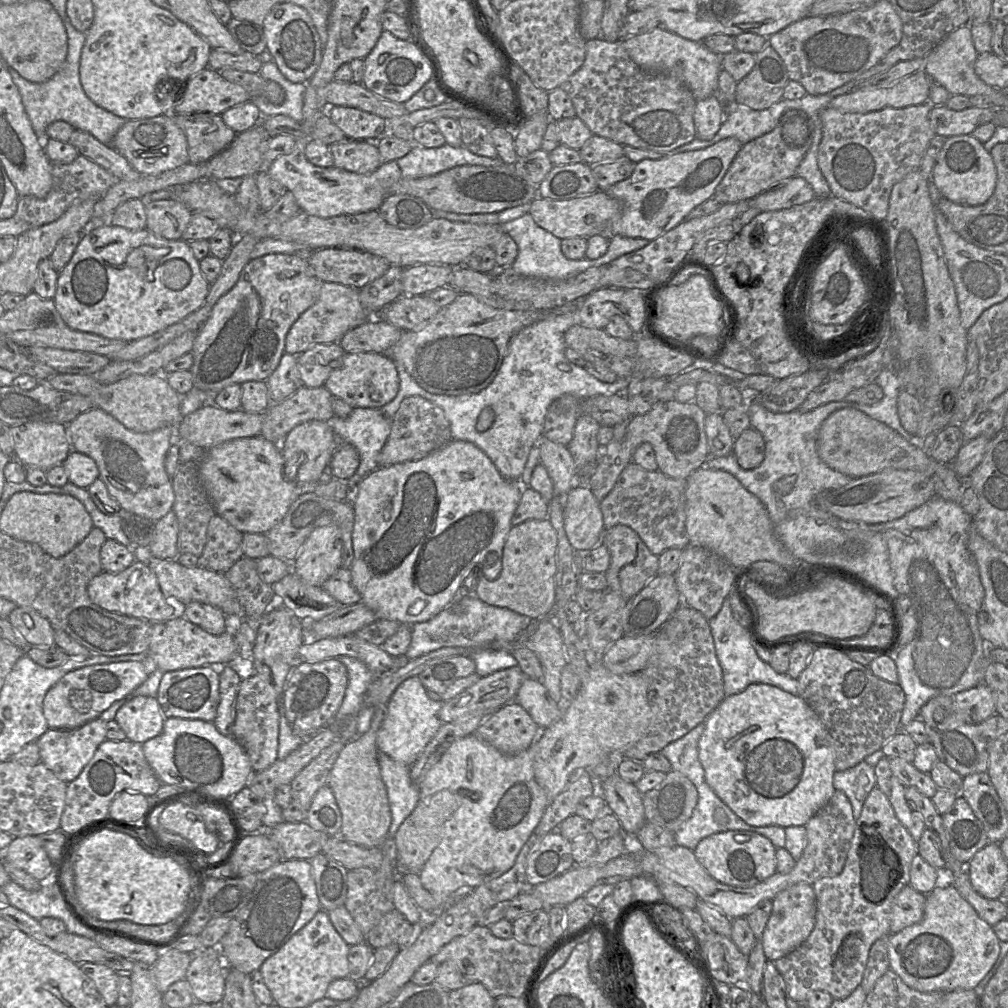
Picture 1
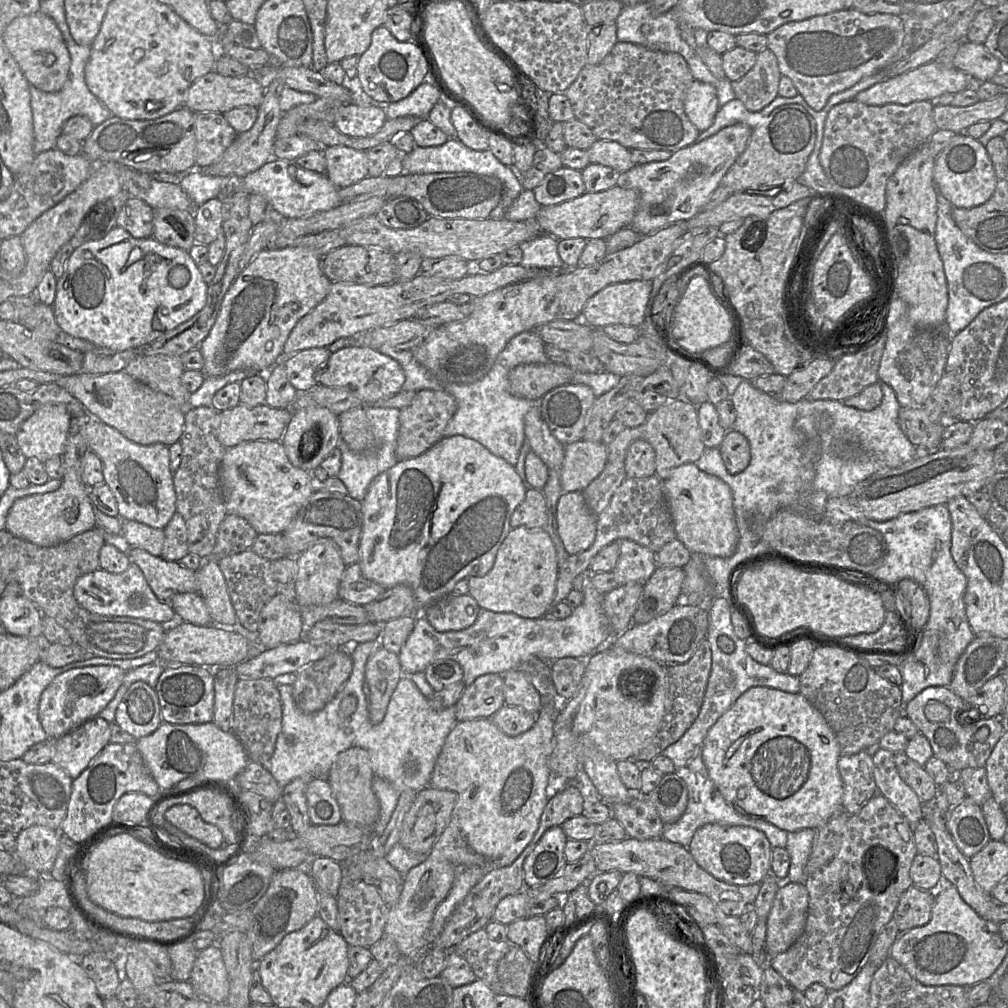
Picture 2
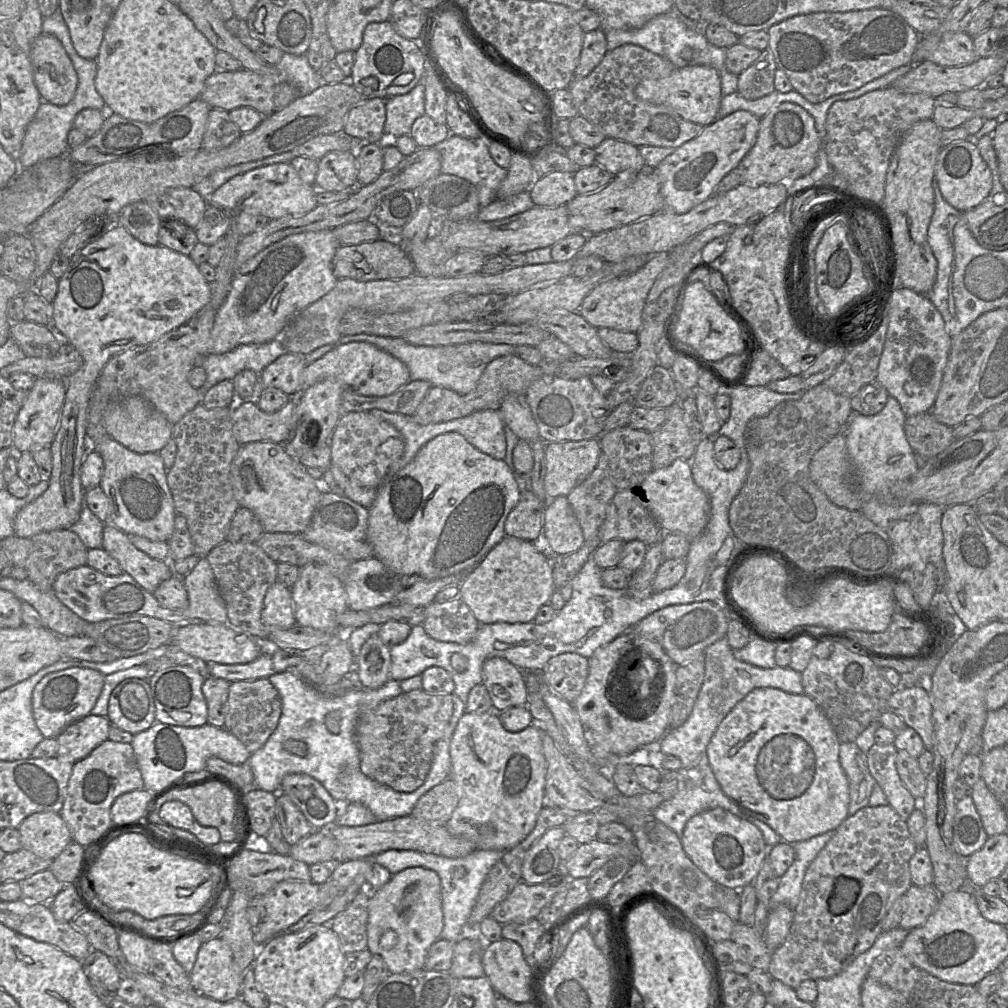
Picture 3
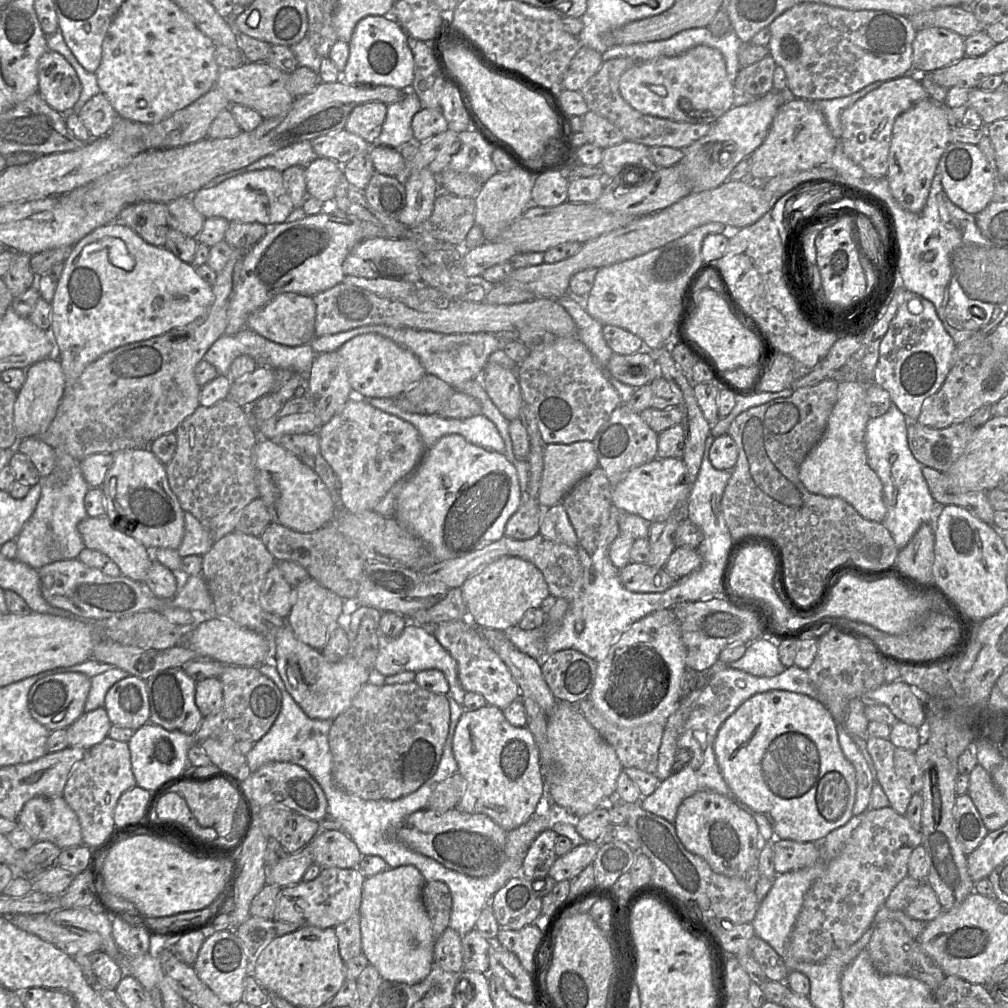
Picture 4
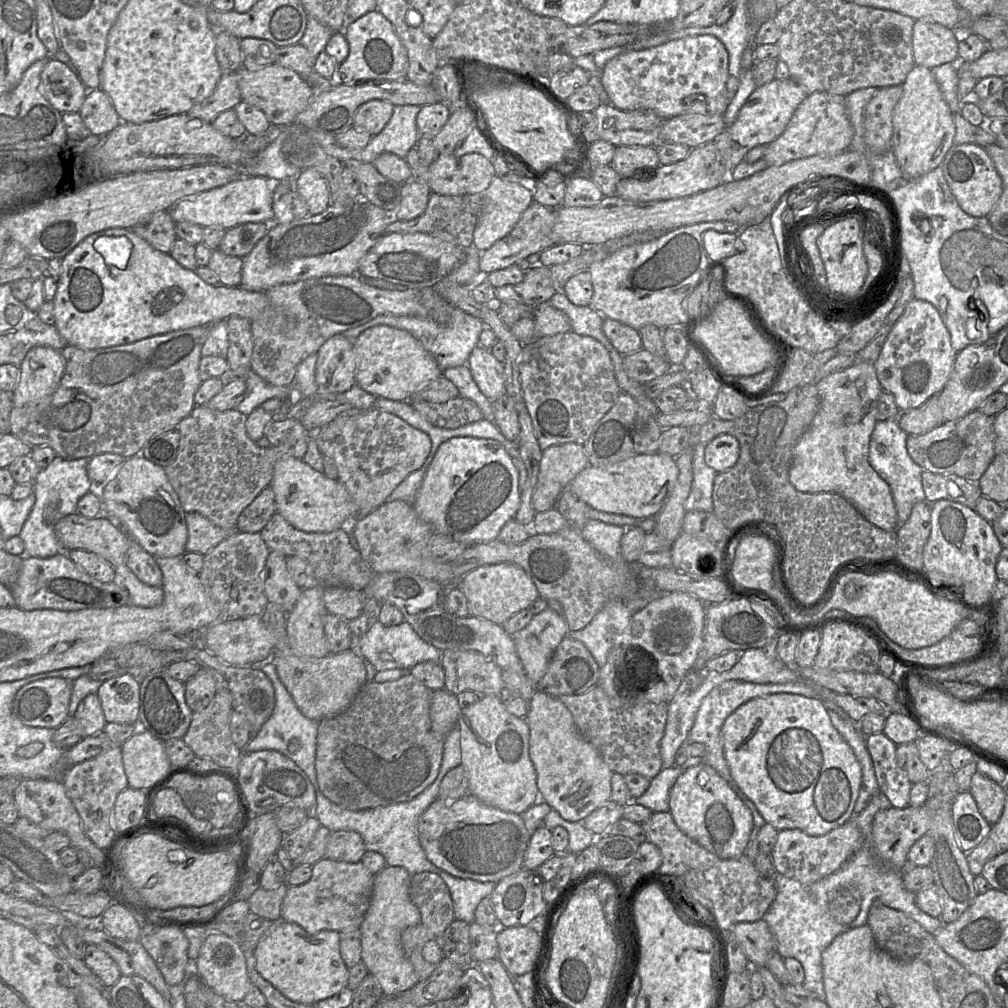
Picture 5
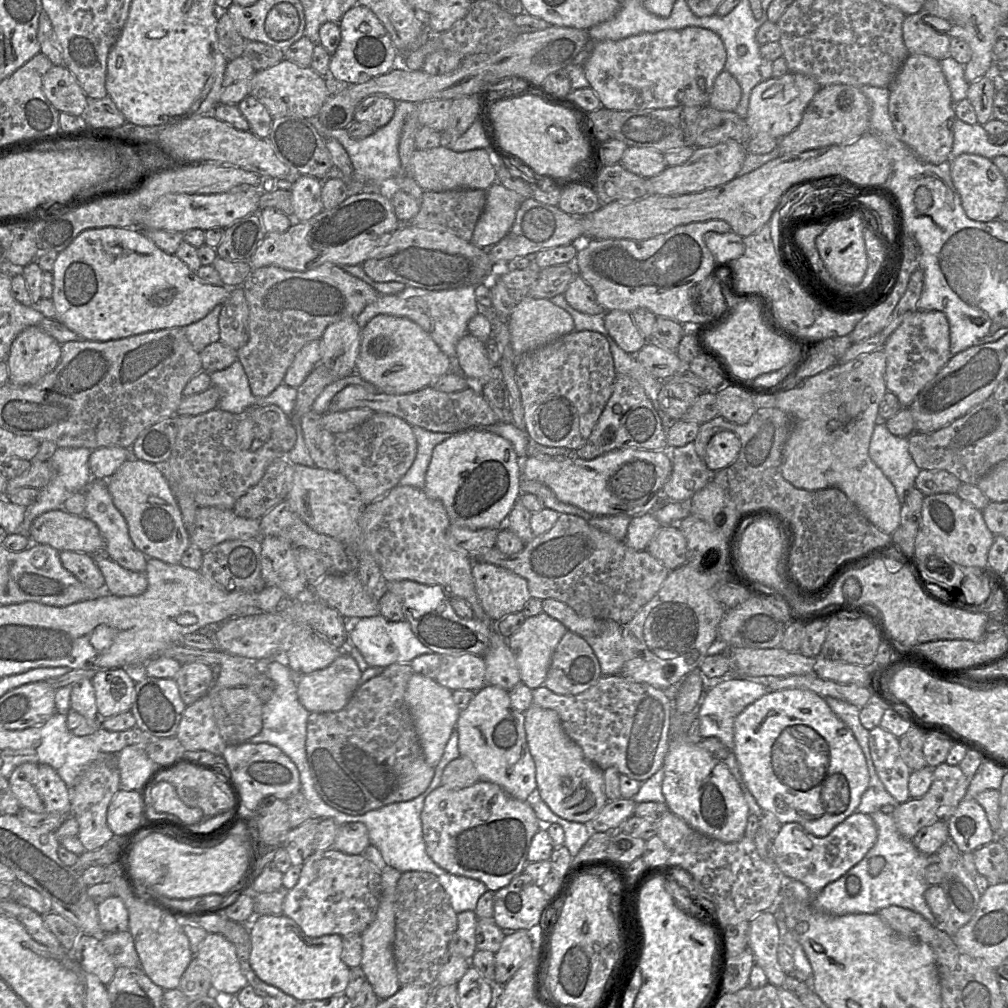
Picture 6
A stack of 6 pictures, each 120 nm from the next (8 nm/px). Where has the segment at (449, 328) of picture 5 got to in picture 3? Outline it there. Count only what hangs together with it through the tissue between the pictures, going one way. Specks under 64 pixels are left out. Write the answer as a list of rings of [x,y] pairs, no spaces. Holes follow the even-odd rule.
[[[370,334],[342,336],[337,345],[367,342],[403,362],[409,369],[410,381],[424,380],[433,387],[444,387],[461,395],[470,393],[477,385],[487,365],[494,359],[515,354],[516,346],[504,343],[470,342],[446,346],[416,346],[402,337],[381,337]]]

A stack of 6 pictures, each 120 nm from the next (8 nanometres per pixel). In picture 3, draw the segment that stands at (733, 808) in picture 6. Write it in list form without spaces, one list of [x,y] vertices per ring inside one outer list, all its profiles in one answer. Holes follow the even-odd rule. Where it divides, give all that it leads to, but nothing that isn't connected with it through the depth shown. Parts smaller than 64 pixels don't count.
[[[723,808],[709,809],[691,817],[680,840],[697,867],[716,883],[732,889],[754,882],[770,848],[758,827]]]

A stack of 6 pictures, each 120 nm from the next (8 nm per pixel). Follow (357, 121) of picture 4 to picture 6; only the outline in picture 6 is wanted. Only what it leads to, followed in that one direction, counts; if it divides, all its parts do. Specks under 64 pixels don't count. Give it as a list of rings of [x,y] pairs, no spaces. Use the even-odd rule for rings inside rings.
[[[381,94],[370,95],[363,99],[356,107],[354,120],[366,122],[375,128],[381,128],[393,118],[396,102]]]

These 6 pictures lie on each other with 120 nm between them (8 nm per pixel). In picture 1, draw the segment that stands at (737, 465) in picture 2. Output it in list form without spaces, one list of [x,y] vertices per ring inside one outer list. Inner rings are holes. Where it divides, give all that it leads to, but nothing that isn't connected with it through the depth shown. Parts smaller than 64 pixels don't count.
[[[751,426],[745,429],[734,439],[732,453],[743,469],[750,470],[758,467],[765,456],[765,442],[762,434]]]

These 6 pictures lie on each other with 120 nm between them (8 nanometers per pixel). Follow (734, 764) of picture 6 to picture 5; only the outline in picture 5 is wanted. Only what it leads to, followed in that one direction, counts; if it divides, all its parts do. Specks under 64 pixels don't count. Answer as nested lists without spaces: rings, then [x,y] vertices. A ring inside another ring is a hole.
[[[728,680],[716,686],[702,700],[699,710],[696,714],[694,724],[687,739],[688,743],[697,742],[697,743],[702,743],[705,746],[706,754],[702,759],[702,762],[711,766],[729,784],[731,789],[750,809],[753,815],[754,827],[757,828],[761,828],[766,823],[766,821],[759,813],[755,804],[744,794],[744,792],[740,789],[740,787],[737,785],[737,783],[735,782],[735,780],[731,775],[722,745],[721,729],[727,717],[730,714],[732,714],[742,704],[756,697],[770,695],[773,693],[793,693],[793,694],[803,695],[806,697],[820,698],[826,704],[828,713],[829,710],[839,710],[839,708],[835,705],[835,695],[836,695],[835,692],[824,687],[816,687],[815,685],[807,683],[803,680],[800,680],[799,682],[791,682],[783,684],[776,684],[776,683],[758,684],[747,681]]]

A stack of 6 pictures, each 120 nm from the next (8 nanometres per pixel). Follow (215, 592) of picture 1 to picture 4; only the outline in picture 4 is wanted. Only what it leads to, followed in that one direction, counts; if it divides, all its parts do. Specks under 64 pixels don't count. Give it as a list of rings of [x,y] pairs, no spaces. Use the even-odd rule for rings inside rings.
[[[88,516],[78,524],[85,548],[99,551],[117,564],[121,575],[143,583],[154,560],[150,550],[115,529],[105,517]]]

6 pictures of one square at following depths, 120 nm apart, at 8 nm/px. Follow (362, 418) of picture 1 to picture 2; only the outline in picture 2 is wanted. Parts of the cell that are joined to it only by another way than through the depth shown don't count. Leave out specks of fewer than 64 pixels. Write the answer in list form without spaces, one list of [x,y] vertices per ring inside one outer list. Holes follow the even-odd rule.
[[[365,406],[365,413],[373,428],[377,441],[377,449],[370,448],[362,453],[352,452],[345,443],[339,442],[337,448],[341,451],[341,468],[337,475],[345,487],[348,495],[358,501],[363,501],[371,482],[381,473],[387,471],[398,463],[396,457],[396,440],[399,429],[400,410],[393,408],[380,408]]]

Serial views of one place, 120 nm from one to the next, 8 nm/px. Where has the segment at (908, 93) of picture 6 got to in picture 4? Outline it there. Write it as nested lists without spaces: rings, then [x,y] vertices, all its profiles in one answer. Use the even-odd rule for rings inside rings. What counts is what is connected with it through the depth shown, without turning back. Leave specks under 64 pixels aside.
[[[931,98],[916,103],[894,122],[888,154],[887,180],[895,200],[905,210],[918,214],[927,202],[937,166],[949,142],[951,126],[943,105]]]

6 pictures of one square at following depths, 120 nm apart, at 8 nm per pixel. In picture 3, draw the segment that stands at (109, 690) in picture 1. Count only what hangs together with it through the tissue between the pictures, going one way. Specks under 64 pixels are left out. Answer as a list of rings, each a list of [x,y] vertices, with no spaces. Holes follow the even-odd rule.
[[[68,668],[46,675],[32,693],[33,717],[44,738],[56,738],[67,726],[91,714],[105,676],[86,668]]]

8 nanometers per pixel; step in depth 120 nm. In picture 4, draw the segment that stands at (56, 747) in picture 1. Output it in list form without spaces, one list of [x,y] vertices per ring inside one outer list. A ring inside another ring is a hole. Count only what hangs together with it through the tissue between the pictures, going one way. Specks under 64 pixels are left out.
[[[103,707],[83,713],[66,728],[68,747],[89,750],[108,736],[111,726],[107,712]]]

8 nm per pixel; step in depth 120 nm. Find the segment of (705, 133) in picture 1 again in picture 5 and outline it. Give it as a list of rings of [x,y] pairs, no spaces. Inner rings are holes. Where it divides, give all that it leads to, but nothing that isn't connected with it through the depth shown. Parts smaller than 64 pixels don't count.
[[[713,35],[686,36],[645,49],[628,49],[600,70],[610,104],[622,111],[652,111],[662,119],[682,114],[721,114],[728,104],[728,52]]]

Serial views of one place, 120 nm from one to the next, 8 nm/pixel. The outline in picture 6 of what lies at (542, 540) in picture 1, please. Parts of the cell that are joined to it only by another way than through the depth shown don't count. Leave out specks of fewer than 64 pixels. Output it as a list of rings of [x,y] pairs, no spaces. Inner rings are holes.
[[[474,560],[472,576],[481,605],[486,615],[494,623],[497,623],[508,614],[521,612],[525,604],[531,598],[527,581],[503,567],[480,560]]]

